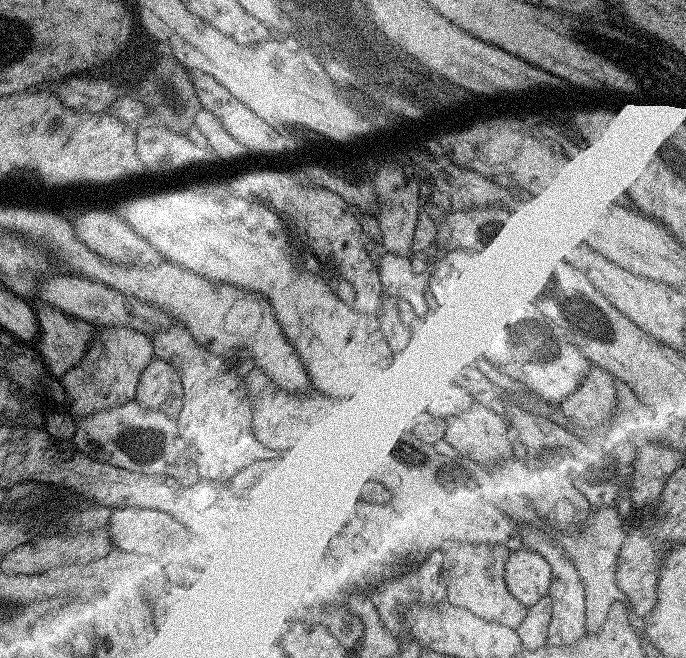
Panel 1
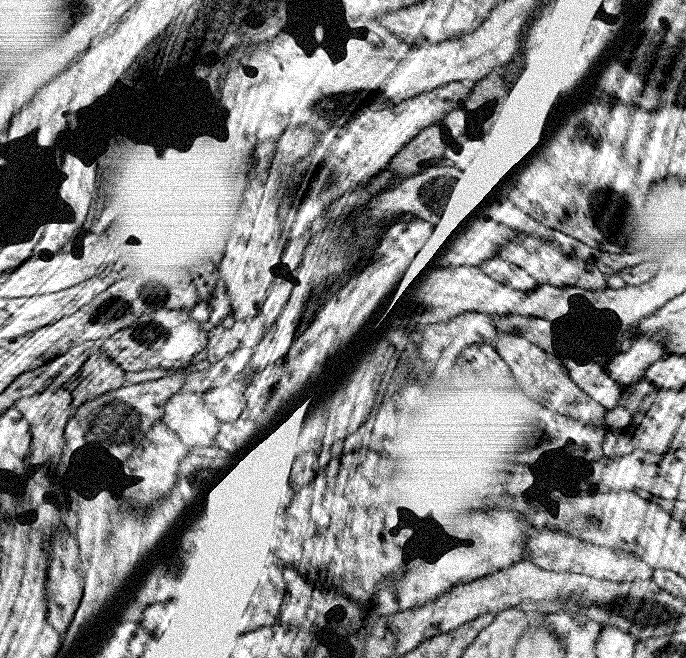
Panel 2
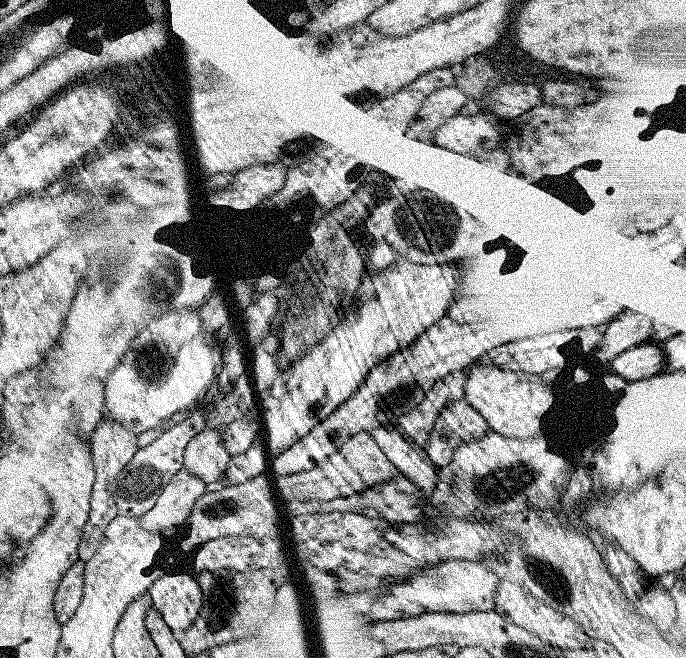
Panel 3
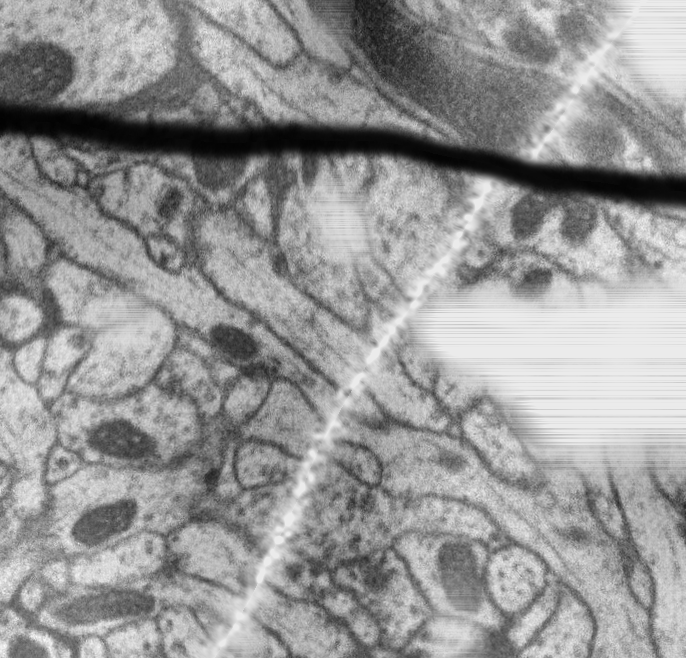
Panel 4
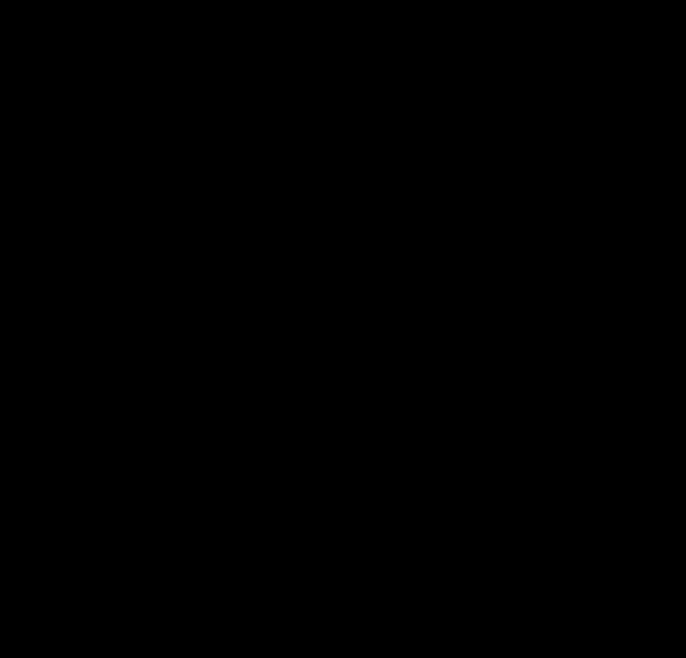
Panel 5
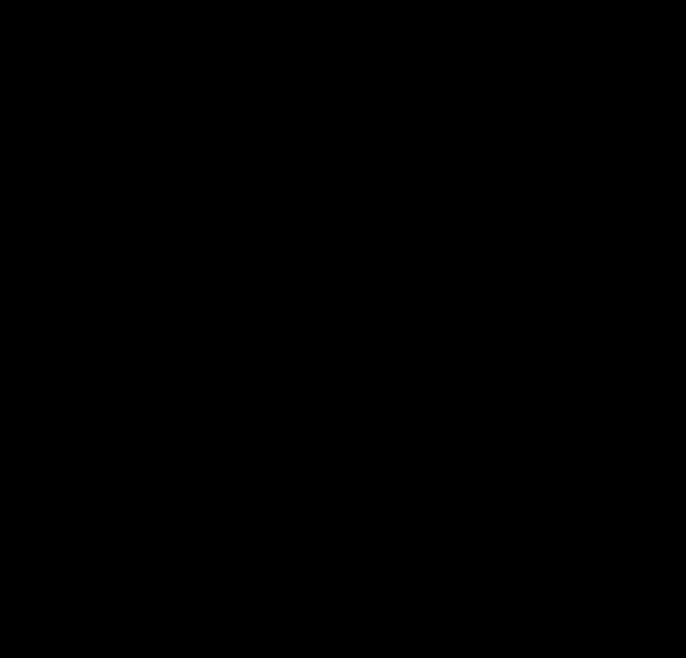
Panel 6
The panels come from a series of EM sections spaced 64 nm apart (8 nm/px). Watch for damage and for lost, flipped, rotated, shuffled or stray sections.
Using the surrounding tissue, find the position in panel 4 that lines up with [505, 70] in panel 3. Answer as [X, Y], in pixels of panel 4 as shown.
[181, 94]

